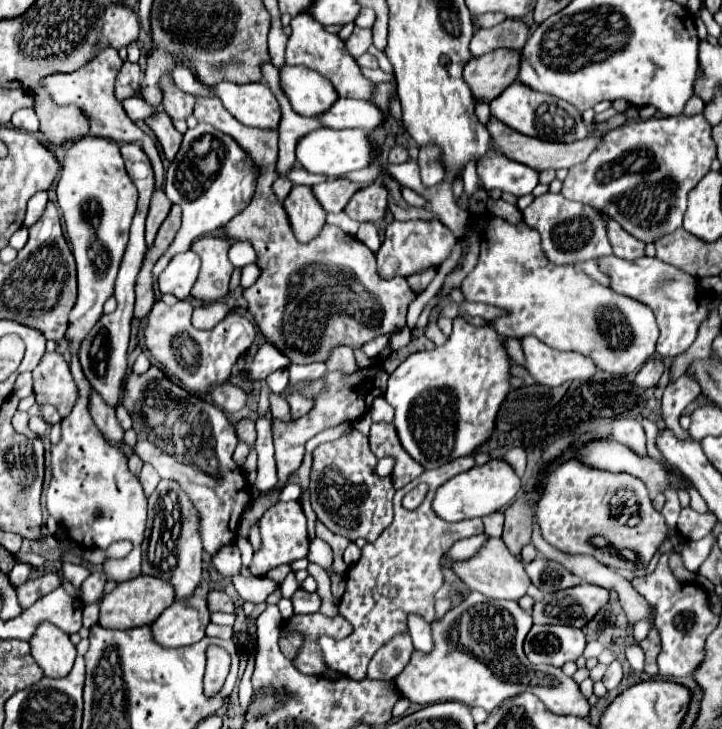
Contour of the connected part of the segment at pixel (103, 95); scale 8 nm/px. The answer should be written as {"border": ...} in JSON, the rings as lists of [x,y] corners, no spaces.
{"border":[[[104,49],[96,55],[96,59],[92,59],[90,63],[86,63],[84,67],[80,67],[74,73],[68,75],[52,75],[48,79],[44,79],[44,87],[50,91],[52,99],[58,105],[76,105],[84,111],[84,115],[90,121],[90,133],[96,137],[104,137],[116,143],[130,143],[130,141],[142,141],[142,149],[144,153],[150,157],[152,167],[154,167],[154,175],[156,175],[156,189],[164,187],[164,167],[162,167],[162,159],[158,155],[158,149],[154,145],[154,141],[142,133],[142,129],[130,121],[130,117],[122,111],[122,103],[114,97],[114,81],[116,75],[122,67],[122,59],[118,55],[116,49]]]}

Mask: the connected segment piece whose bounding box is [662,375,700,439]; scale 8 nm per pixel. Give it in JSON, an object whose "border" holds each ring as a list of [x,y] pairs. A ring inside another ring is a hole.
{"border":[[[688,375],[678,377],[676,381],[668,383],[668,387],[664,389],[664,397],[662,397],[662,417],[666,421],[666,427],[676,431],[676,435],[680,439],[690,439],[688,431],[684,431],[678,423],[680,413],[700,395],[700,385],[690,379]]]}

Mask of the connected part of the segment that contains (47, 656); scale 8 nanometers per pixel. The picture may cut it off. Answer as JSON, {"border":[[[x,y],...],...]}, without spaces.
{"border":[[[40,623],[32,635],[30,651],[46,677],[66,677],[76,659],[76,647],[70,637],[52,623]]]}

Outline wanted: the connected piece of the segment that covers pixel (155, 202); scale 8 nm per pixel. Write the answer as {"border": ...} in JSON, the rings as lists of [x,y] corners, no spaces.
{"border":[[[154,191],[152,201],[150,201],[150,211],[146,217],[146,245],[148,247],[154,243],[156,231],[162,225],[162,221],[166,219],[166,215],[170,213],[170,207],[172,207],[172,203],[164,195],[164,191]]]}

